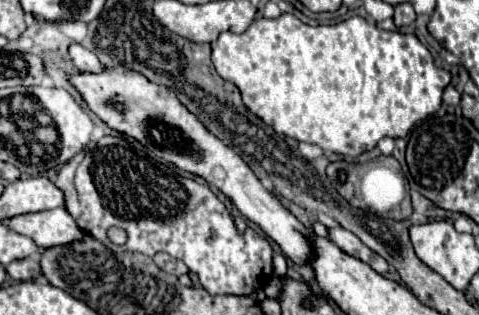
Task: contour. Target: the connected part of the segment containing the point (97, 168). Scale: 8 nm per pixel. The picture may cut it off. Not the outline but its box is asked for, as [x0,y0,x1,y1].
[66,136,272,294]

